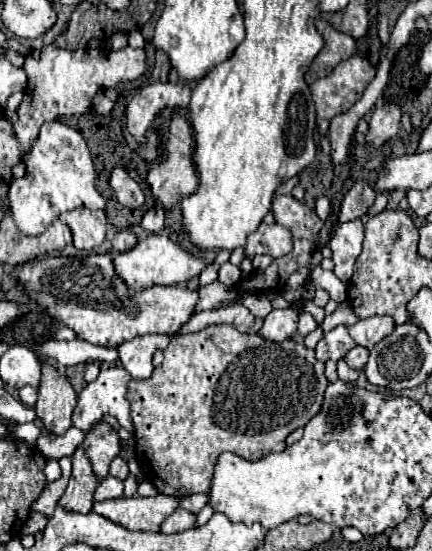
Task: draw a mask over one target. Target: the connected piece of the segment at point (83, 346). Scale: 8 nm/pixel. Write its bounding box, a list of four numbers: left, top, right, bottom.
[33,339,119,367]

